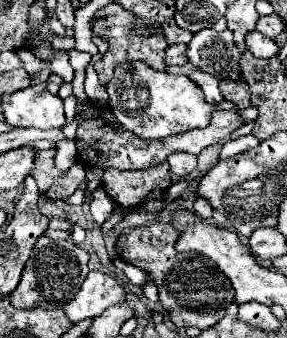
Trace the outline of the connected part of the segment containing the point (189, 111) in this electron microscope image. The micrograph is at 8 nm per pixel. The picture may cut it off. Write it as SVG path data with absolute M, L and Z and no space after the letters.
M145 62L119 64L113 72L113 78L107 82L107 94L109 108L117 114L117 120L135 136L145 140L161 140L193 128L203 128L207 126L211 110L238 110L230 101L218 105L207 104L203 100L203 90L189 76L157 72Z

